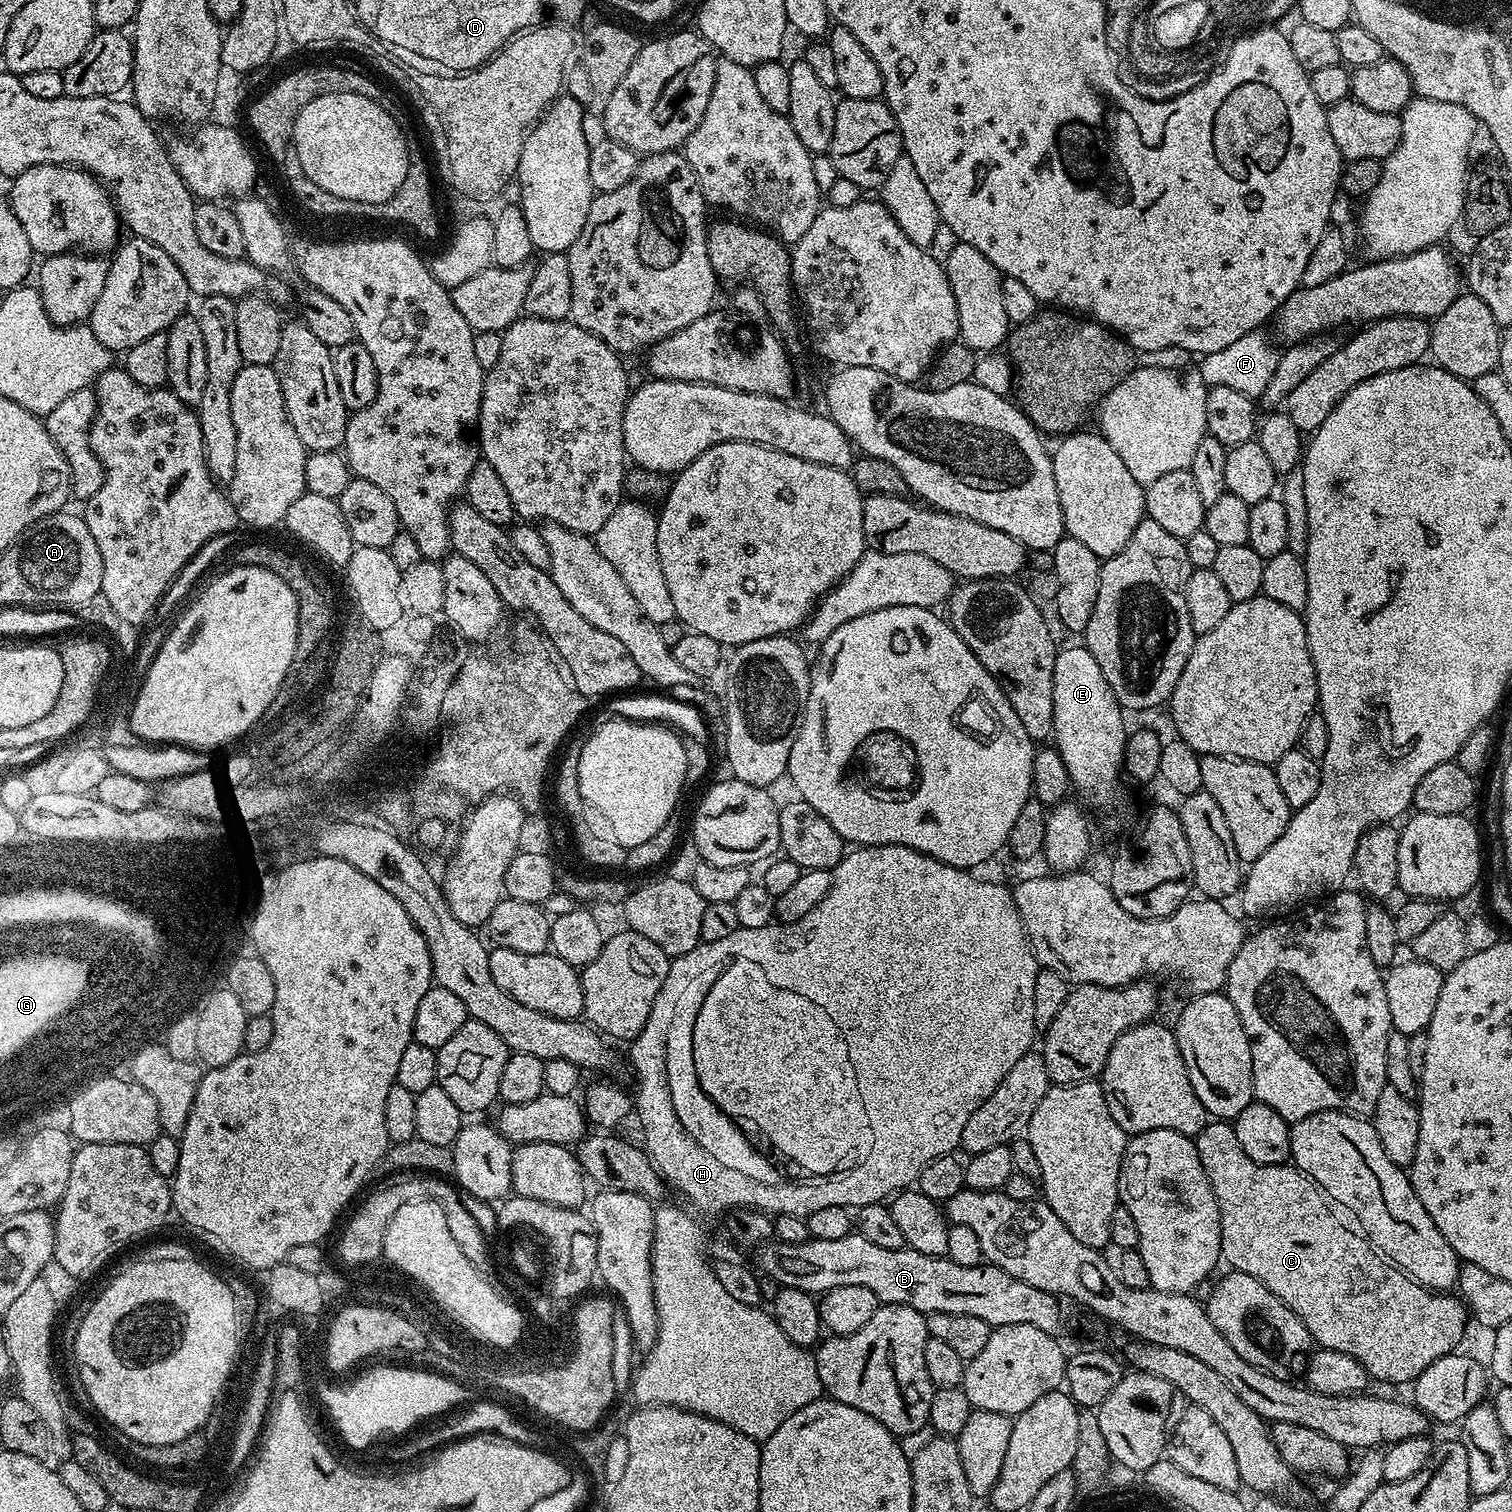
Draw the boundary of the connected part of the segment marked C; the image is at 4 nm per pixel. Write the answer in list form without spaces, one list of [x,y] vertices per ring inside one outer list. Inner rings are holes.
[[[1219,1118],[1208,1123],[1194,1139],[1198,1158],[1206,1170],[1206,1178],[1210,1182],[1210,1186],[1214,1190],[1214,1198],[1218,1202],[1218,1214],[1222,1226],[1220,1254],[1223,1263],[1225,1265],[1228,1263],[1229,1269],[1245,1272],[1254,1278],[1258,1278],[1258,1282],[1262,1282],[1262,1286],[1266,1286],[1266,1290],[1270,1290],[1287,1308],[1294,1310],[1294,1314],[1298,1314],[1298,1318],[1306,1326],[1306,1330],[1310,1330],[1313,1341],[1319,1347],[1338,1350],[1342,1354],[1350,1354],[1350,1358],[1362,1362],[1362,1366],[1368,1371],[1369,1377],[1373,1381],[1381,1380],[1384,1384],[1408,1385],[1411,1385],[1420,1377],[1422,1370],[1426,1370],[1426,1366],[1430,1366],[1438,1358],[1453,1355],[1459,1349],[1456,1347],[1459,1346],[1460,1339],[1464,1336],[1464,1327],[1467,1326],[1468,1322],[1470,1324],[1470,1313],[1464,1300],[1456,1294],[1441,1294],[1439,1291],[1424,1287],[1424,1285],[1412,1279],[1407,1272],[1385,1259],[1381,1253],[1373,1248],[1368,1237],[1354,1227],[1352,1212],[1346,1210],[1346,1206],[1342,1206],[1342,1202],[1334,1202],[1334,1198],[1330,1198],[1330,1194],[1321,1190],[1306,1173],[1300,1171],[1291,1163],[1259,1164],[1250,1158],[1246,1158],[1244,1151],[1236,1144],[1235,1127]]]

